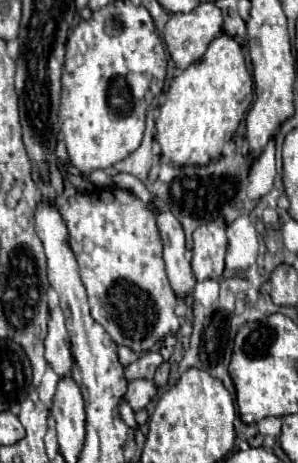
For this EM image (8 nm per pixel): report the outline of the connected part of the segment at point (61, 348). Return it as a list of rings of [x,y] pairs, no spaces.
[[[54,307],[50,311],[50,321],[48,321],[48,335],[46,335],[46,361],[58,373],[58,377],[70,375],[72,369],[72,351],[70,351],[70,341],[68,341],[68,331],[64,327],[64,315],[60,307]]]

